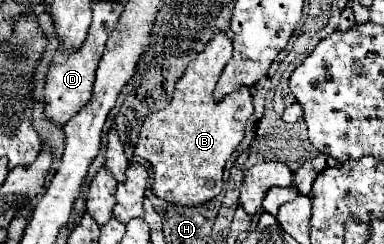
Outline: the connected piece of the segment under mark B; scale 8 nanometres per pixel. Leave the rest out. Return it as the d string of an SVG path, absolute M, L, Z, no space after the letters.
M227 34L217 36L189 64L175 86L173 100L163 112L151 114L139 132L135 154L145 158L153 168L153 194L177 206L197 206L213 200L223 186L223 168L227 158L243 140L245 122L253 114L249 88L231 92L221 102L213 100L213 88L223 68L231 60L233 48Z

